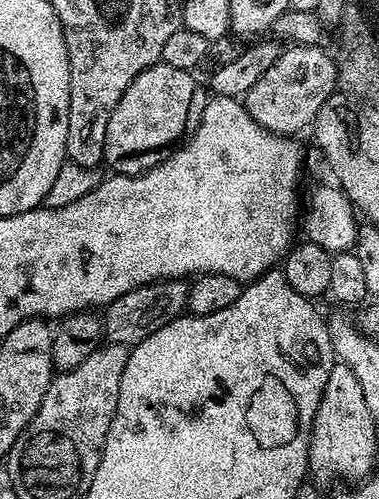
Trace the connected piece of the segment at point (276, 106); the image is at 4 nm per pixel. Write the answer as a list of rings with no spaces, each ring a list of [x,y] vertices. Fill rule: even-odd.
[[[293,44],[282,49],[279,60],[275,60],[275,64],[271,64],[271,68],[267,68],[267,72],[263,72],[263,77],[244,94],[243,105],[251,116],[251,120],[255,120],[266,130],[286,136],[297,136],[297,133],[304,126],[305,129],[312,127],[319,108],[323,108],[323,104],[334,94],[338,86],[337,64],[334,55],[330,51],[328,54],[325,48],[321,46],[298,46]]]

